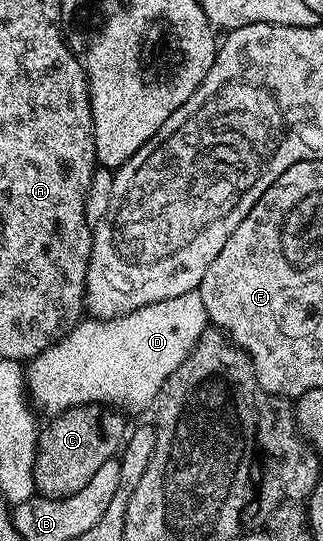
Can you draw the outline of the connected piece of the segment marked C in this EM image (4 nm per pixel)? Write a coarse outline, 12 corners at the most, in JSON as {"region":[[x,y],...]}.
{"region":[[85,404],[38,433],[37,495],[84,490],[119,455],[119,409]]}

